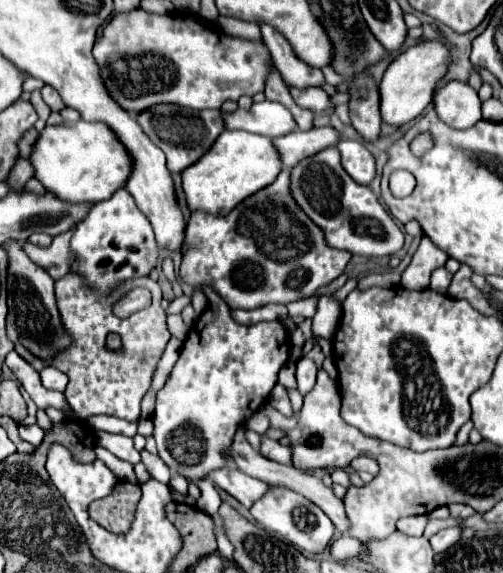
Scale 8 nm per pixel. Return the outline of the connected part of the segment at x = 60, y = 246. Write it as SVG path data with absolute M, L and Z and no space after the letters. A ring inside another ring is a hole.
M74 228L58 234L48 248L38 248L38 246L32 246L30 242L26 242L24 250L38 266L46 268L46 272L54 280L58 280L70 272L70 260L74 260L74 252L70 252L70 236L72 234L74 234Z

